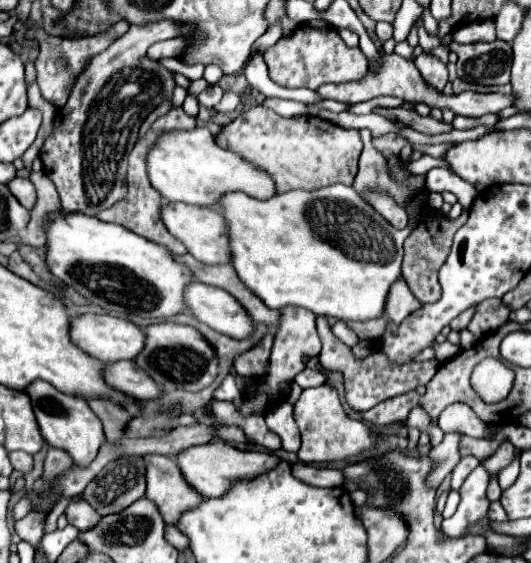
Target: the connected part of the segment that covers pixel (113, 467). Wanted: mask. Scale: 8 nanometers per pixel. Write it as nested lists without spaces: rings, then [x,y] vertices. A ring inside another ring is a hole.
[[[142,456],[112,460],[82,492],[84,500],[100,514],[122,512],[144,496],[144,460]]]

